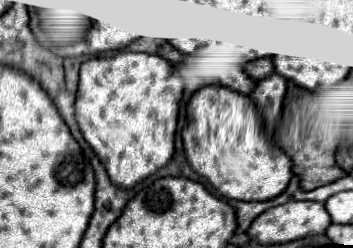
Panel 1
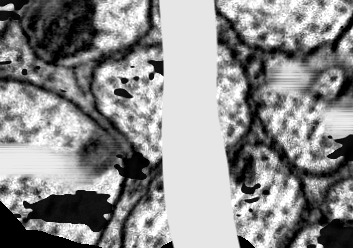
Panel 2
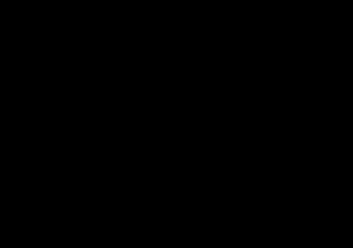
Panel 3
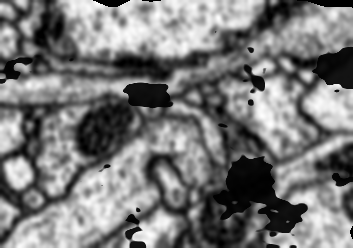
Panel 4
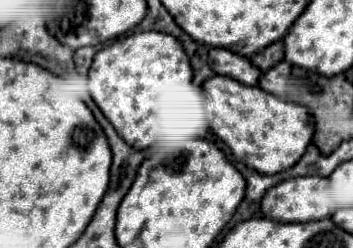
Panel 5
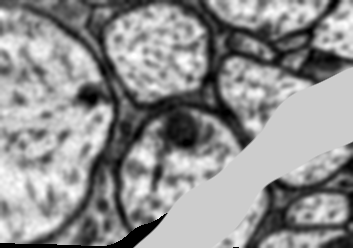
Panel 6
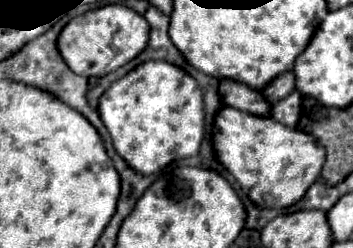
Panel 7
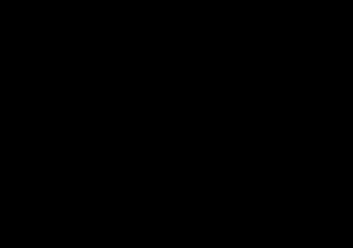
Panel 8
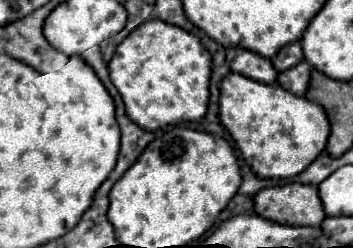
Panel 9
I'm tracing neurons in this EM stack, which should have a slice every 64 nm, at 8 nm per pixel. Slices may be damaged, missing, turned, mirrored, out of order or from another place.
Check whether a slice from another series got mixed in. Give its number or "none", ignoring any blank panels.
4

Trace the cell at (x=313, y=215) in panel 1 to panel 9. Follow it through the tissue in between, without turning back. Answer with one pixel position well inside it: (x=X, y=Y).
(x=292, y=205)

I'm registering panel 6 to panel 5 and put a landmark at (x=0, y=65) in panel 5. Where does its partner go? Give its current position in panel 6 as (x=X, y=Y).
(x=11, y=17)

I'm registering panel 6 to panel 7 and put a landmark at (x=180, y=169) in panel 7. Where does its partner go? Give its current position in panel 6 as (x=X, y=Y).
(x=183, y=105)

